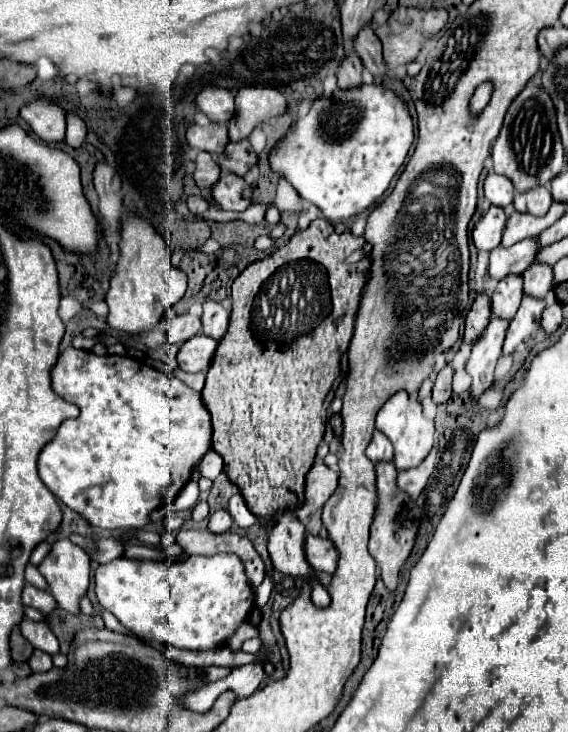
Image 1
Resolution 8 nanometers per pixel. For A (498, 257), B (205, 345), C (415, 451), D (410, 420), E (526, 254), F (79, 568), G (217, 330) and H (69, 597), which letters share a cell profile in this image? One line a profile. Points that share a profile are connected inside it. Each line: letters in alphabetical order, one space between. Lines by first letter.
A E
B
C D
F H
G

